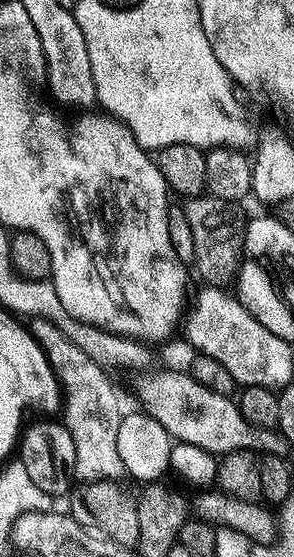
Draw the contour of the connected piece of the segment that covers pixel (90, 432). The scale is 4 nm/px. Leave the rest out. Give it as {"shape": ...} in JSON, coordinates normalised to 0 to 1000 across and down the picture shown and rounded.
{"shape":[[[136,571],[102,573],[99,591],[126,618],[150,628],[153,639],[173,655],[201,695],[211,700],[207,756],[228,767],[228,774],[248,783],[248,804],[255,806],[255,858],[269,865],[388,865],[422,856],[425,846],[412,829],[408,813],[398,811],[398,776],[412,749],[405,736],[405,715],[391,709],[391,693],[361,662],[337,655],[316,639],[299,639],[194,589],[194,582],[167,582],[167,575]]]}

